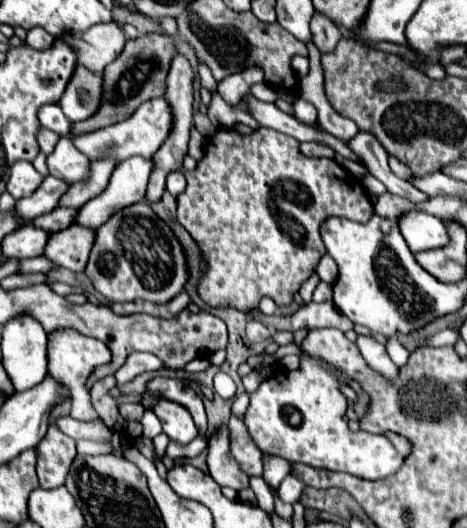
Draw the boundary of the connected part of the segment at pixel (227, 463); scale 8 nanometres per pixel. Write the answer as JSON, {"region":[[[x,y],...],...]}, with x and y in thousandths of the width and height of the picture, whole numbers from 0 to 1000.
{"region":[[[478,803],[448,833],[443,883],[452,905],[473,920],[495,920],[507,932],[533,924],[533,902],[512,886],[490,856],[490,807]]]}

